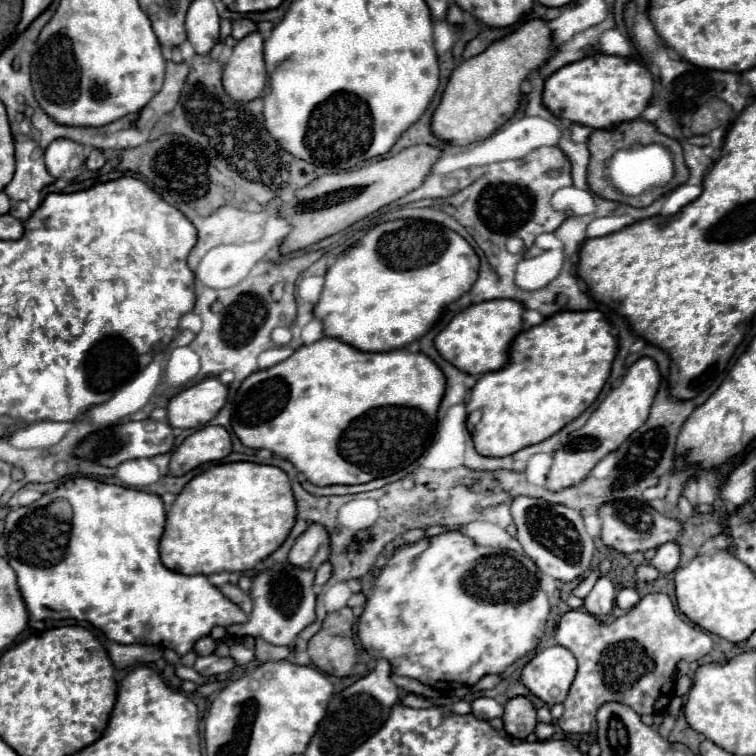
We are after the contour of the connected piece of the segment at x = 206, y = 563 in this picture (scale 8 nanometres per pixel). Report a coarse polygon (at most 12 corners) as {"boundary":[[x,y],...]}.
{"boundary":[[214,464],[172,504],[162,564],[244,572],[296,520],[286,472]]}

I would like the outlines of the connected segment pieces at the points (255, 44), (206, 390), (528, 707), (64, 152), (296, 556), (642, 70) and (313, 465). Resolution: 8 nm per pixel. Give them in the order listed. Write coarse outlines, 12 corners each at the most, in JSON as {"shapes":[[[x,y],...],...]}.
{"shapes":[[[260,32],[238,40],[222,84],[238,102],[262,96],[266,86]],[[206,378],[168,402],[168,424],[202,428],[228,402],[228,386]],[[528,698],[504,706],[504,730],[526,740],[536,728],[536,708]],[[60,138],[46,148],[50,176],[74,180],[84,170],[80,144]],[[310,524],[288,562],[316,570],[330,556],[330,534]],[[594,54],[554,72],[544,104],[590,128],[640,118],[654,78]],[[324,336],[242,382],[232,430],[316,486],[404,470],[438,364]]]}

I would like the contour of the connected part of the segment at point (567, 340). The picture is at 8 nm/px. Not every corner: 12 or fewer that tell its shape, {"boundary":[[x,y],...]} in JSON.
{"boundary":[[600,310],[520,332],[482,374],[474,446],[510,456],[588,410],[618,340]]}

